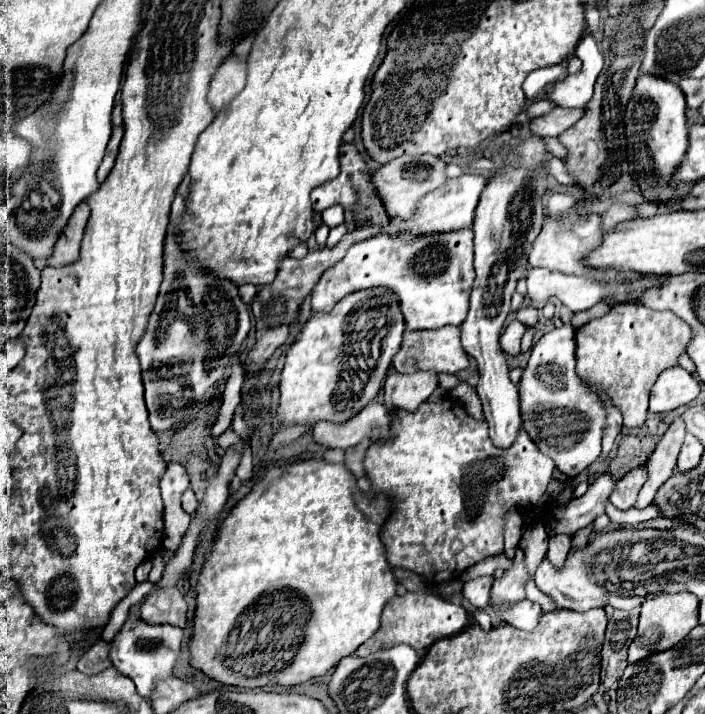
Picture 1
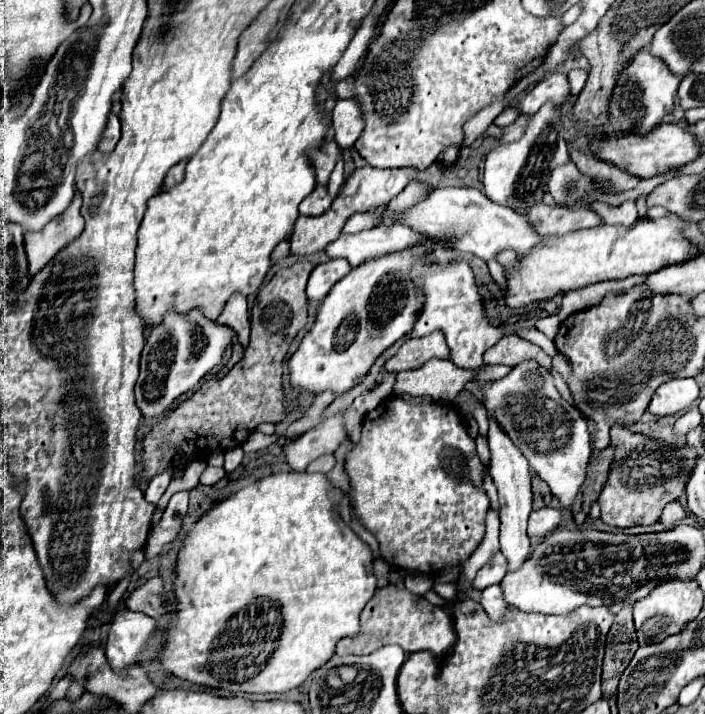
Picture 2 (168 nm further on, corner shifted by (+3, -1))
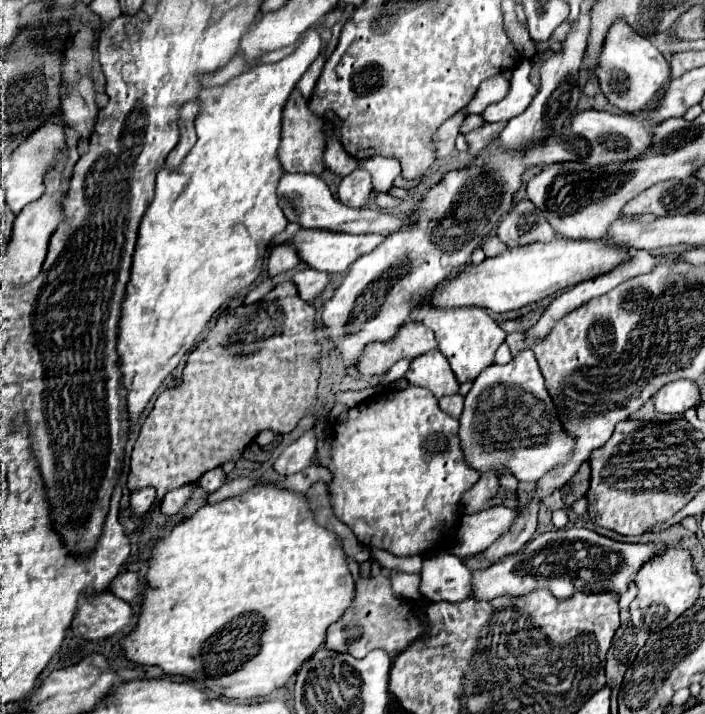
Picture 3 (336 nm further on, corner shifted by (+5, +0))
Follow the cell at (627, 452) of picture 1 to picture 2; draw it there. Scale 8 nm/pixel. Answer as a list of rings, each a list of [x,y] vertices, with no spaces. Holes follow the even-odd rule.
[[[609,447],[599,451],[597,457],[591,457],[589,467],[587,467],[587,481],[581,487],[585,513],[589,513],[591,503],[595,503],[599,499],[599,493],[603,491],[603,485],[609,477],[609,471],[611,471],[611,461],[613,461],[613,449],[609,451]]]

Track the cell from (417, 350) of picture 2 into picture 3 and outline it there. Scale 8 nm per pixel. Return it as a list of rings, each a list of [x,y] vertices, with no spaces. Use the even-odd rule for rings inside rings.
[[[411,318],[405,320],[405,324],[397,330],[397,334],[391,340],[369,342],[369,346],[365,346],[365,352],[361,352],[357,370],[365,376],[383,376],[397,360],[417,358],[435,348],[435,334]]]

